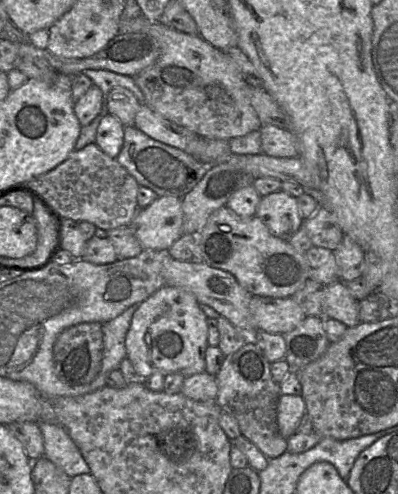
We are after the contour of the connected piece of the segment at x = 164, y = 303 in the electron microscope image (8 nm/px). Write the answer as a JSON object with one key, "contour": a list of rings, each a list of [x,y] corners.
{"contour":[[[163,286],[138,304],[125,338],[127,358],[140,379],[154,373],[179,373],[185,377],[206,370],[207,316],[196,297],[177,286]]]}

